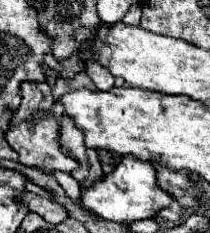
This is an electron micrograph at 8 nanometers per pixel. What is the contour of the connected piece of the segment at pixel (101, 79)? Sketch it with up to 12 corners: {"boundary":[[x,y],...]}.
{"boundary":[[89,62],[85,72],[97,90],[109,90],[115,84],[113,74],[97,62]]}

